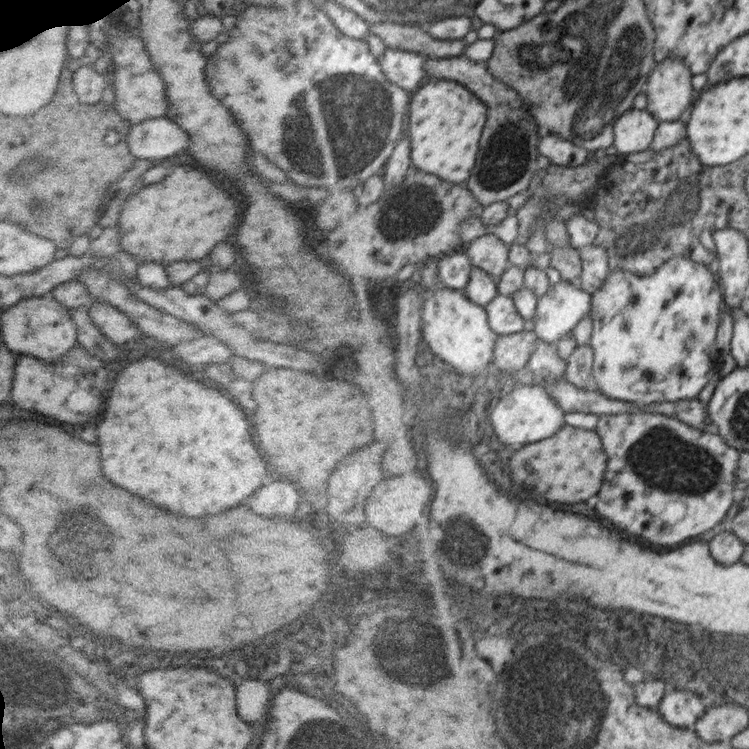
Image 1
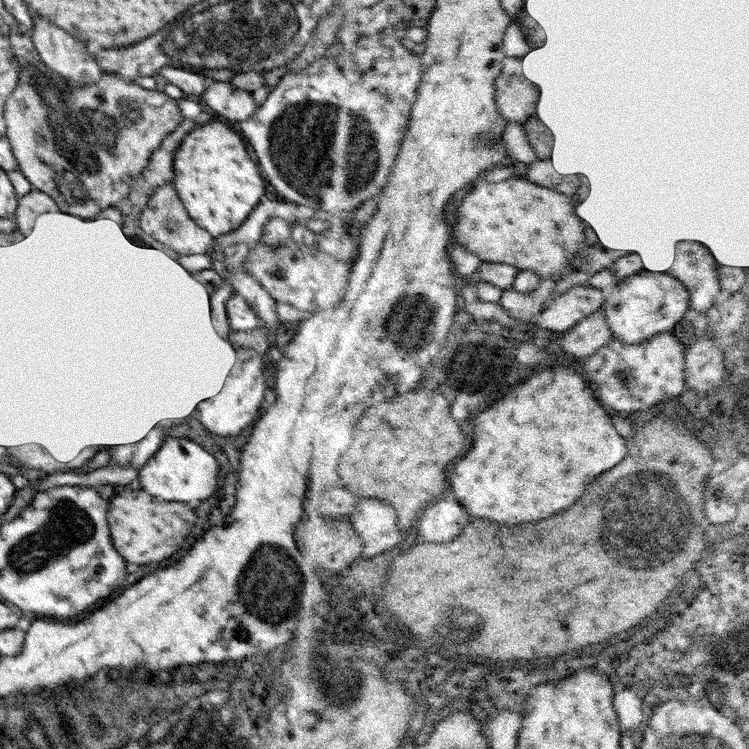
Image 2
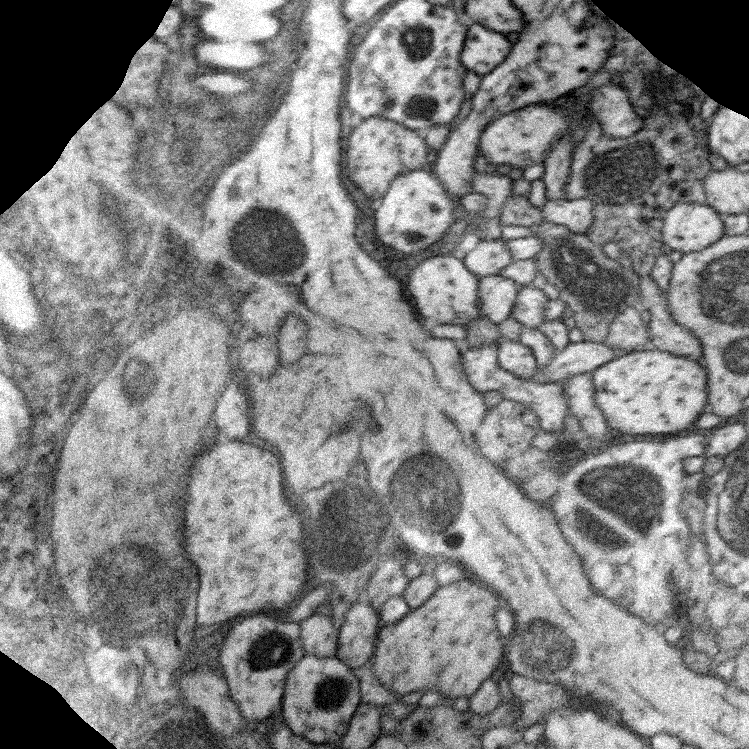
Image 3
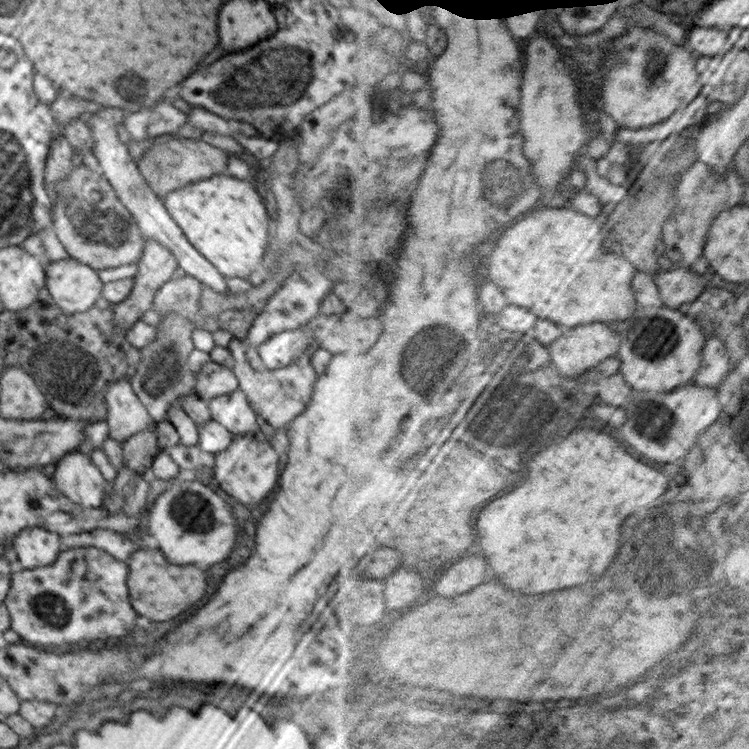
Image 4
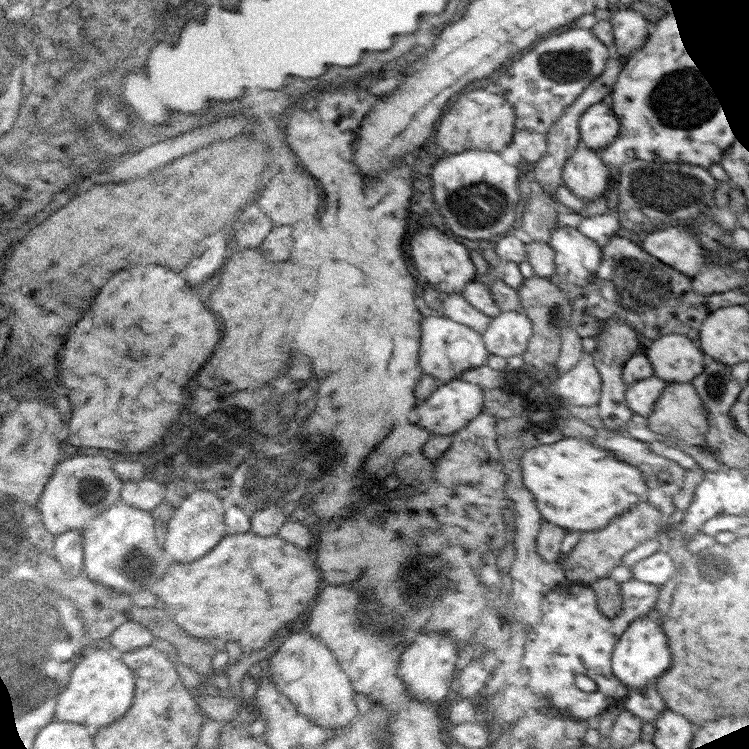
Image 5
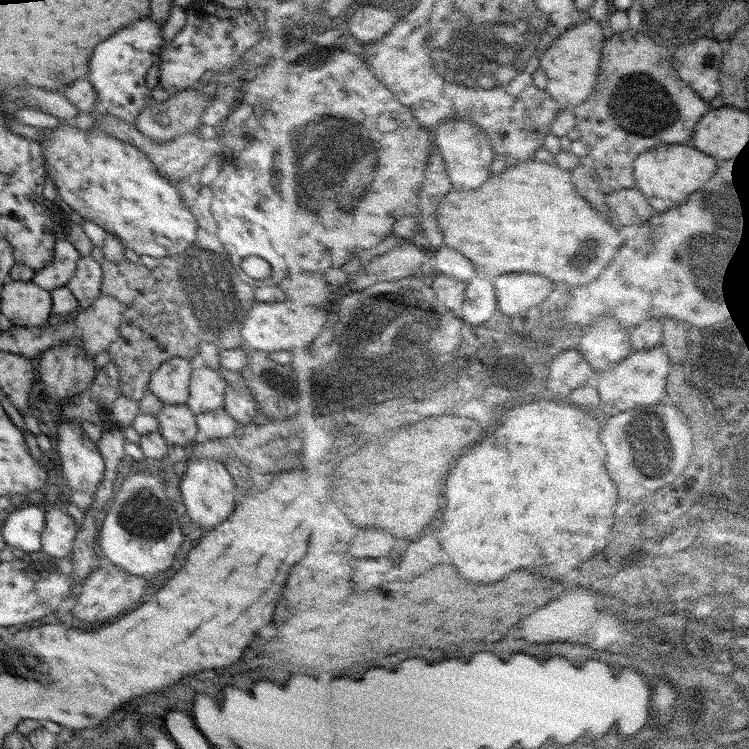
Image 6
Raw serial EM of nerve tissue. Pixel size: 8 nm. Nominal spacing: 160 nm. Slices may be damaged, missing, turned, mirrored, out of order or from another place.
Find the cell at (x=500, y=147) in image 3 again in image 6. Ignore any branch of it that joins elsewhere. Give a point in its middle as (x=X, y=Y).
(x=60, y=535)

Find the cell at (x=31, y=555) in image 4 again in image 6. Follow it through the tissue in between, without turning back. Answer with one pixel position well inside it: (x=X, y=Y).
(x=23, y=529)

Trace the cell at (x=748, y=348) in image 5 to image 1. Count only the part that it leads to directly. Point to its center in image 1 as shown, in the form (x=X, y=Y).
(x=669, y=91)

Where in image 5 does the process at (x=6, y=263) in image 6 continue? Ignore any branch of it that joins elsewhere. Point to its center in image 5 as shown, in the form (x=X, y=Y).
(x=716, y=388)

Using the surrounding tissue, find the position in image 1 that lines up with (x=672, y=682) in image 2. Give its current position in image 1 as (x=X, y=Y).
(x=86, y=710)

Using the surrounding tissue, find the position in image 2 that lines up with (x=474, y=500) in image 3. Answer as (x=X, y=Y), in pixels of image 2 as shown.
(x=391, y=279)

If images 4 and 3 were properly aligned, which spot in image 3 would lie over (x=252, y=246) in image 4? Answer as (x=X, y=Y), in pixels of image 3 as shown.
(x=620, y=401)

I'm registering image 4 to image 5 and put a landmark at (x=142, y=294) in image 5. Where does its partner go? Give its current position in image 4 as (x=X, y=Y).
(x=529, y=584)

